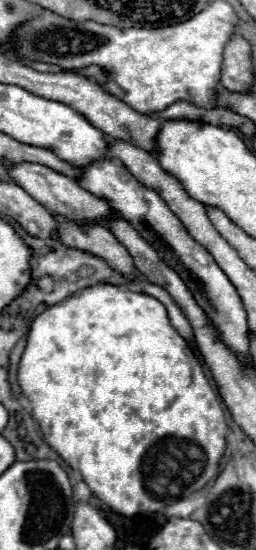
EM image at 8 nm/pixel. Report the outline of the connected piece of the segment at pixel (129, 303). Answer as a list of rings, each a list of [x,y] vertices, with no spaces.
[[[98,284],[94,288],[82,290],[78,296],[66,298],[64,302],[46,308],[30,326],[28,344],[18,368],[18,382],[22,392],[32,402],[32,416],[40,424],[40,432],[44,440],[50,444],[50,448],[56,450],[58,456],[72,470],[78,470],[82,474],[82,480],[88,484],[88,488],[94,492],[96,498],[100,498],[108,508],[112,508],[122,516],[160,512],[164,510],[164,506],[192,496],[196,490],[212,482],[218,474],[218,466],[226,448],[224,406],[216,390],[208,384],[202,364],[194,354],[194,348],[172,328],[166,308],[148,294],[120,290],[110,284]]]

